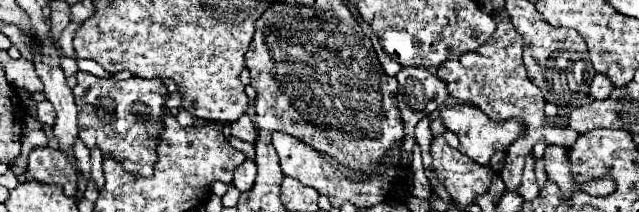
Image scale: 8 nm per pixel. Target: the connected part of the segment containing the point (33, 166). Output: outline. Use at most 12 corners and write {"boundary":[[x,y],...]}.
{"boundary":[[34,148],[26,176],[76,194],[78,176],[68,156]]}

